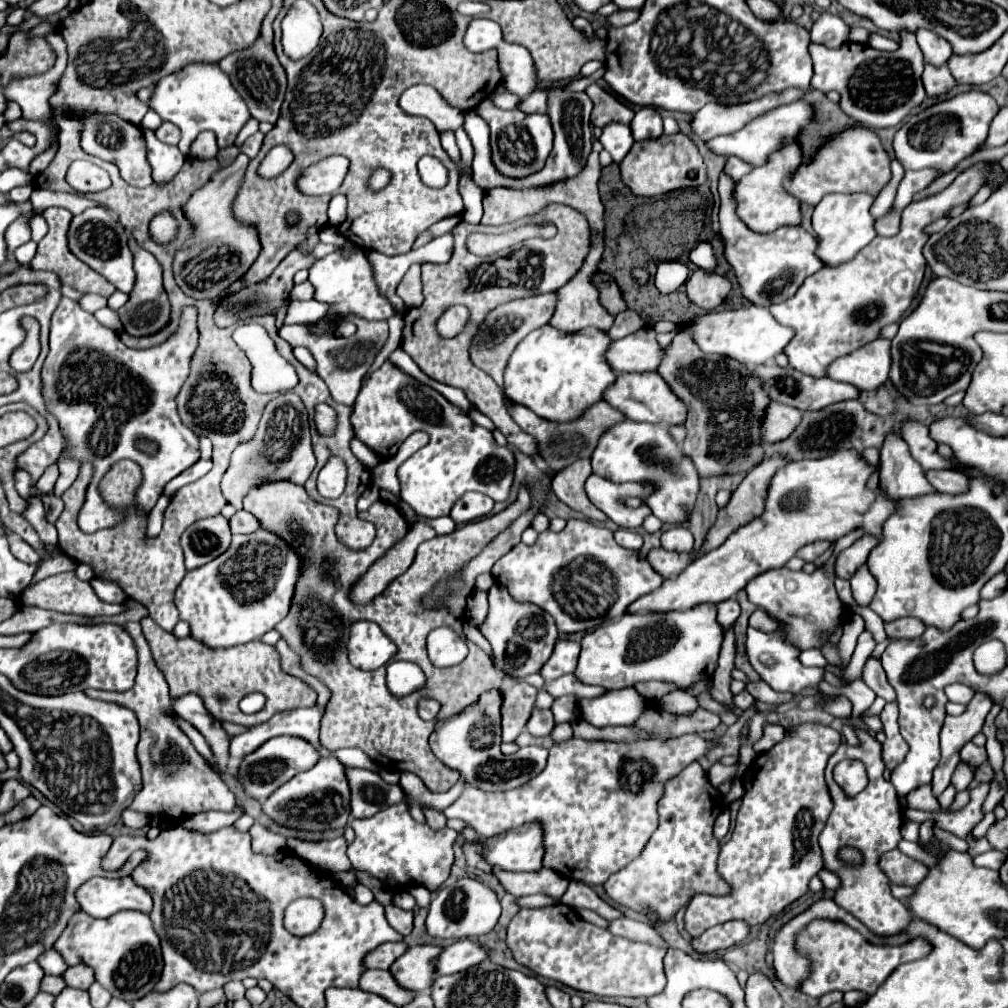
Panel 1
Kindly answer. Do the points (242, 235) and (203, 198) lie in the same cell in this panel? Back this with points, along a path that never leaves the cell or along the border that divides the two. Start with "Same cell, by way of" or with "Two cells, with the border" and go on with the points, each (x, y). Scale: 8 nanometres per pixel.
Same cell, by way of (222, 214)

